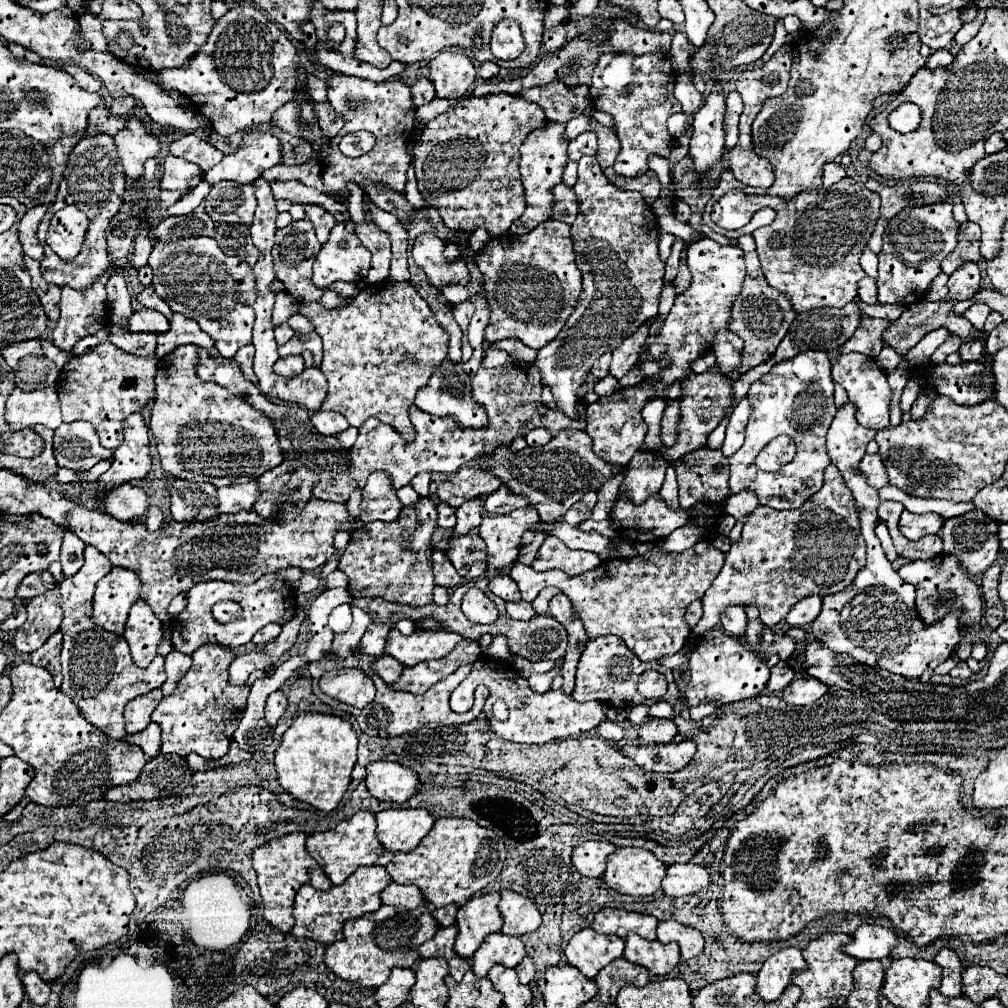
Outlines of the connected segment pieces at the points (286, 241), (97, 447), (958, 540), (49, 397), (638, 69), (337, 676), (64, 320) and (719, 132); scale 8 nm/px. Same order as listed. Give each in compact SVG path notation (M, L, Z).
M303 219L303 221L293 221L291 225L277 229L277 241L273 247L273 259L275 259L275 271L277 271L277 279L285 285L285 291L291 293L299 303L307 303L307 301L319 301L323 295L323 289L317 289L311 281L311 267L315 261L315 255L319 253L321 243L315 237L315 231L311 227L311 221Z
M87 421L63 423L55 431L53 451L59 467L73 471L87 471L99 461L113 457L111 449L101 447L95 427L91 427Z
M973 509L959 517L947 519L941 529L941 539L945 545L945 553L955 555L961 561L961 565L967 569L967 573L977 575L977 573L983 573L987 567L991 567L999 557L997 531L999 531L999 523L995 519L991 519L989 515L983 515L983 511L979 509Z
M15 387L5 403L5 419L13 431L27 429L37 423L57 429L63 421L55 387L41 391L21 391Z
M605 53L599 57L593 71L591 101L593 107L609 113L615 121L615 131L621 141L621 151L615 161L615 173L623 177L639 177L649 171L649 157L669 157L677 147L667 131L667 117L681 113L679 101L673 97L675 71L663 53L649 53L643 57Z
M361 669L327 671L321 677L319 687L325 695L329 695L341 703L353 705L357 709L363 709L375 697L375 685Z
M111 263L107 267L107 271L95 279L95 283L91 283L89 289L83 289L83 291L77 291L73 287L63 287L63 295L61 295L61 317L59 317L59 323L53 331L53 345L59 347L61 351L71 351L73 345L87 337L87 335L95 335L97 331L101 331L103 327L109 325L109 313L107 313L107 291L105 291L105 285L113 273L113 269L119 267L117 263Z
M717 85L705 99L705 105L693 115L693 137L689 145L689 155L693 155L693 165L699 173L709 171L723 151L723 115L725 115L725 95Z

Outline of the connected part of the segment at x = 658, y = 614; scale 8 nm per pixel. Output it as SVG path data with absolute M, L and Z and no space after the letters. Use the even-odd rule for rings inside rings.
M699 541L681 553L651 551L643 559L611 559L577 577L569 577L557 569L537 573L533 567L515 563L511 567L511 577L519 585L525 601L533 601L543 587L559 587L571 599L591 639L599 635L617 635L627 649L647 663L683 649L685 639L691 633L685 623L685 609L693 601L703 599L711 581L719 575L723 561L725 555L719 549L709 541Z

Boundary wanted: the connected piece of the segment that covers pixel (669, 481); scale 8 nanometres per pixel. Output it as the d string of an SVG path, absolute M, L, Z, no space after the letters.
M669 463L669 467L667 467L667 477L665 477L665 483L663 483L659 495L661 495L661 499L667 503L669 509L673 509L673 511L681 511L681 509L683 509L683 507L679 505L679 501L677 501L677 481L675 481L673 463Z

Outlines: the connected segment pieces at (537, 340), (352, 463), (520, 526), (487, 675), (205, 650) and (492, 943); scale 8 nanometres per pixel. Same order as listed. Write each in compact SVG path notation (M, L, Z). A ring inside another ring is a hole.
M549 219L527 235L491 239L475 255L475 263L483 275L483 291L487 291L487 303L491 307L491 319L485 331L487 343L515 337L527 347L539 349L559 335L581 293L581 271L575 263L567 223Z
M511 365L511 367L495 367L495 369L481 369L473 379L471 379L471 395L475 399L475 403L479 403L485 411L487 411L487 427L485 429L463 429L455 419L451 417L435 417L429 413L423 413L415 405L413 405L409 414L412 424L415 425L417 431L417 439L415 443L405 445L399 437L399 433L395 429L391 429L389 425L381 423L379 419L367 419L361 427L359 427L359 435L355 445L349 449L349 469L355 473L355 481L357 481L357 489L351 493L351 499L347 501L347 509L351 511L351 519L355 519L355 527L351 527L351 531L355 531L361 523L359 523L359 503L361 503L361 489L365 487L367 477L373 471L385 471L391 479L393 489L401 489L405 487L417 473L429 471L429 473L453 473L459 467L463 467L465 463L483 457L483 455L491 455L491 451L495 451L495 447L507 443L511 445L515 437L525 437L531 429L537 427L545 427L551 431L551 435L557 435L559 431L567 431L567 429L575 429L575 431L585 431L585 403L581 399L577 399L577 419L575 417L567 417L563 415L563 411L559 409L549 409L545 407L545 403L541 401L541 375L539 369L535 365Z
M535 507L515 509L507 515L491 515L485 511L479 535L487 543L489 567L509 569L517 561L521 549L521 535L537 521L539 515Z
M477 659L473 663L471 675L451 693L451 709L455 713L465 713L473 707L473 693L477 685L487 685L491 695L487 699L487 719L493 727L493 731L509 741L515 743L547 743L553 739L567 739L567 737L581 737L593 727L597 727L607 713L607 707L603 707L599 701L587 701L577 703L571 695L565 695L559 691L547 691L547 693L533 693L527 685L527 679L519 679L521 675L513 671L509 663L497 663L487 659ZM497 699L503 699L509 705L509 719L507 721L495 721L491 715L491 707Z
M205 643L203 647L199 647L193 653L191 669L183 675L183 679L179 681L173 695L163 697L163 701L153 711L153 721L161 727L161 753L177 753L183 757L187 757L189 753L197 753L205 759L219 759L229 751L229 743L233 739L233 733L239 725L239 719L241 719L245 707L247 707L247 695L249 695L247 685L233 687L229 683L227 667L233 663L235 657L237 655L229 647L223 647L217 643Z
M491 933L473 955L473 973L485 977L493 965L517 967L525 957L525 945L519 937L507 937L503 933Z

